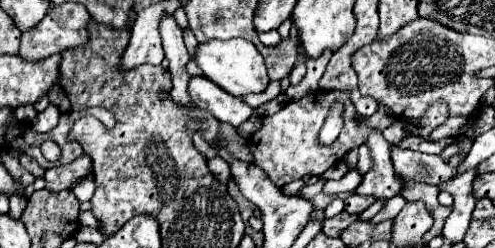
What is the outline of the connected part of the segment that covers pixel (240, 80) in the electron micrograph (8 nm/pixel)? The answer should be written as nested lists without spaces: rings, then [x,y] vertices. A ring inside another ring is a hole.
[[[215,39],[215,41],[199,43],[193,55],[193,61],[201,67],[207,79],[211,79],[215,85],[219,85],[221,89],[237,97],[245,93],[261,93],[269,85],[263,55],[257,51],[257,47],[251,41],[245,41],[245,39],[229,39],[229,41]]]

